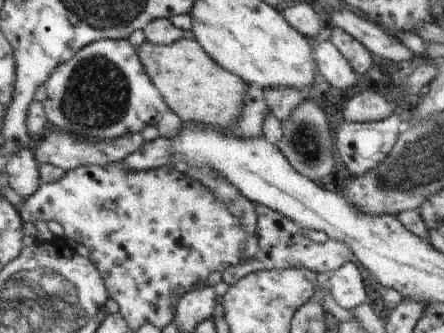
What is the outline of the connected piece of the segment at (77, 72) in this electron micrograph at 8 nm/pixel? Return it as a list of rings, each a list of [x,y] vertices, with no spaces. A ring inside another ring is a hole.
[[[100,40],[76,52],[76,56],[60,66],[44,82],[44,100],[40,102],[44,108],[44,116],[50,124],[60,128],[64,134],[74,136],[76,140],[94,140],[94,142],[110,142],[118,140],[128,132],[142,132],[146,126],[158,126],[162,114],[170,112],[168,104],[144,72],[136,50],[128,44],[128,40]]]

